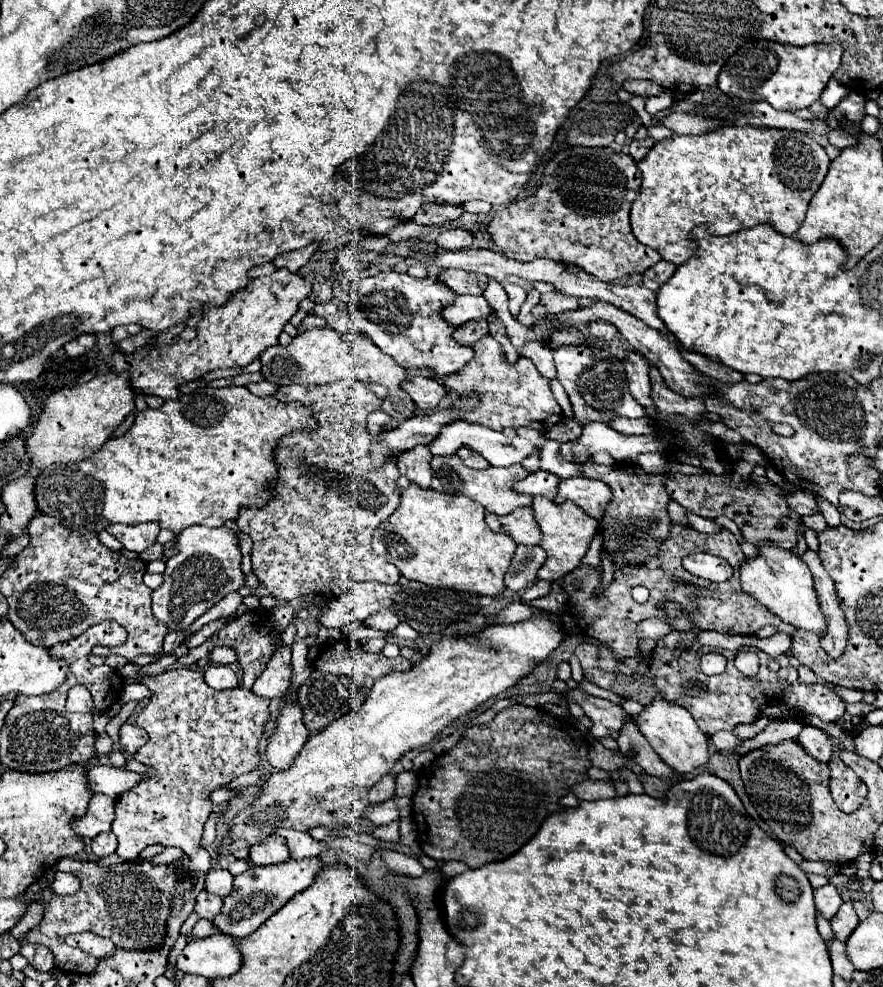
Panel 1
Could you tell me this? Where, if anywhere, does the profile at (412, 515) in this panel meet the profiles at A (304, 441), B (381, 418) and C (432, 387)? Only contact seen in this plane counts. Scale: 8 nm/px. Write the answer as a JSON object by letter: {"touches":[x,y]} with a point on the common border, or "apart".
{"A":{"touches":[373,533]},"B":"apart","C":"apart"}

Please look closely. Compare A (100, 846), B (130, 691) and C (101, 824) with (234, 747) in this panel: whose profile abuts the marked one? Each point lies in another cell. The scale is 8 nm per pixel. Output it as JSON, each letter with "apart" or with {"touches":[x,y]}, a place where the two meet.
{"A":{"touches":[116,839]},"B":{"touches":[147,688]},"C":{"touches":[113,815]}}

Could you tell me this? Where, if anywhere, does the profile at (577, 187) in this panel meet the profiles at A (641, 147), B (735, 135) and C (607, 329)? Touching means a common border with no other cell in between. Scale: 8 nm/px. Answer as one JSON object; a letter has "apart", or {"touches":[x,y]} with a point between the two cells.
{"A":{"touches":[630,156]},"B":{"touches":[629,216]},"C":"apart"}

